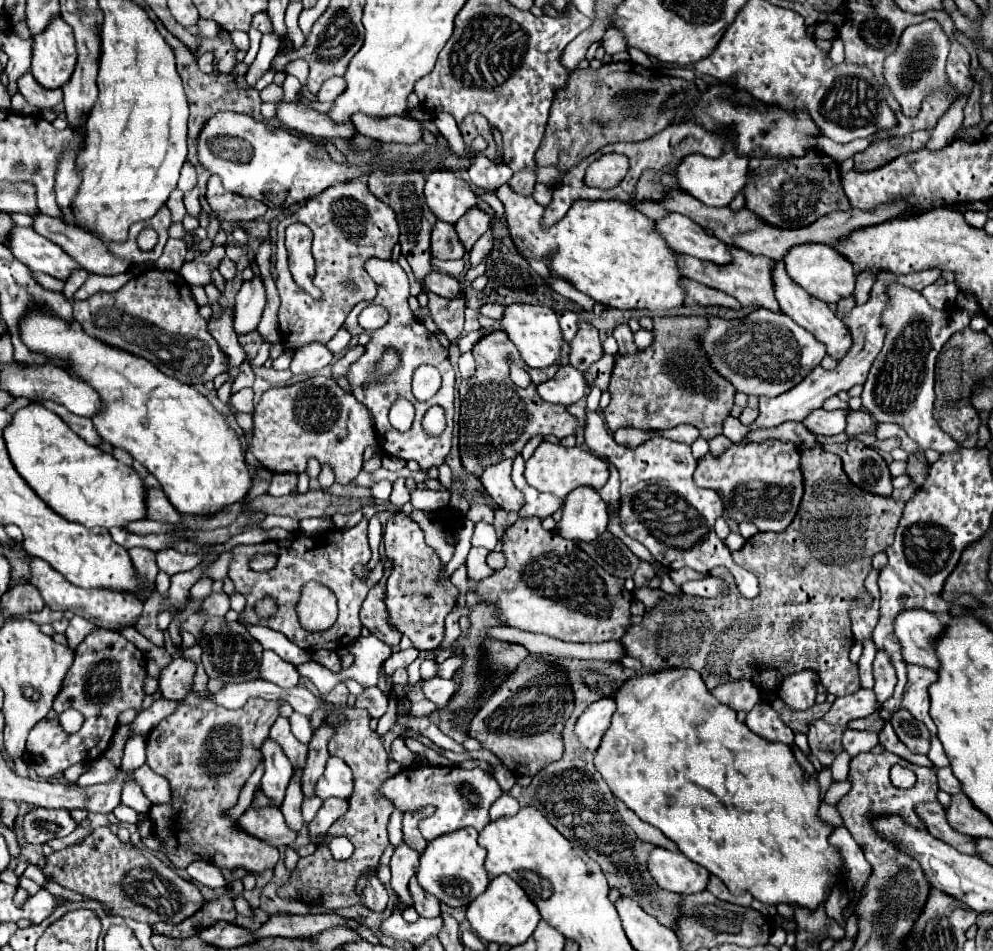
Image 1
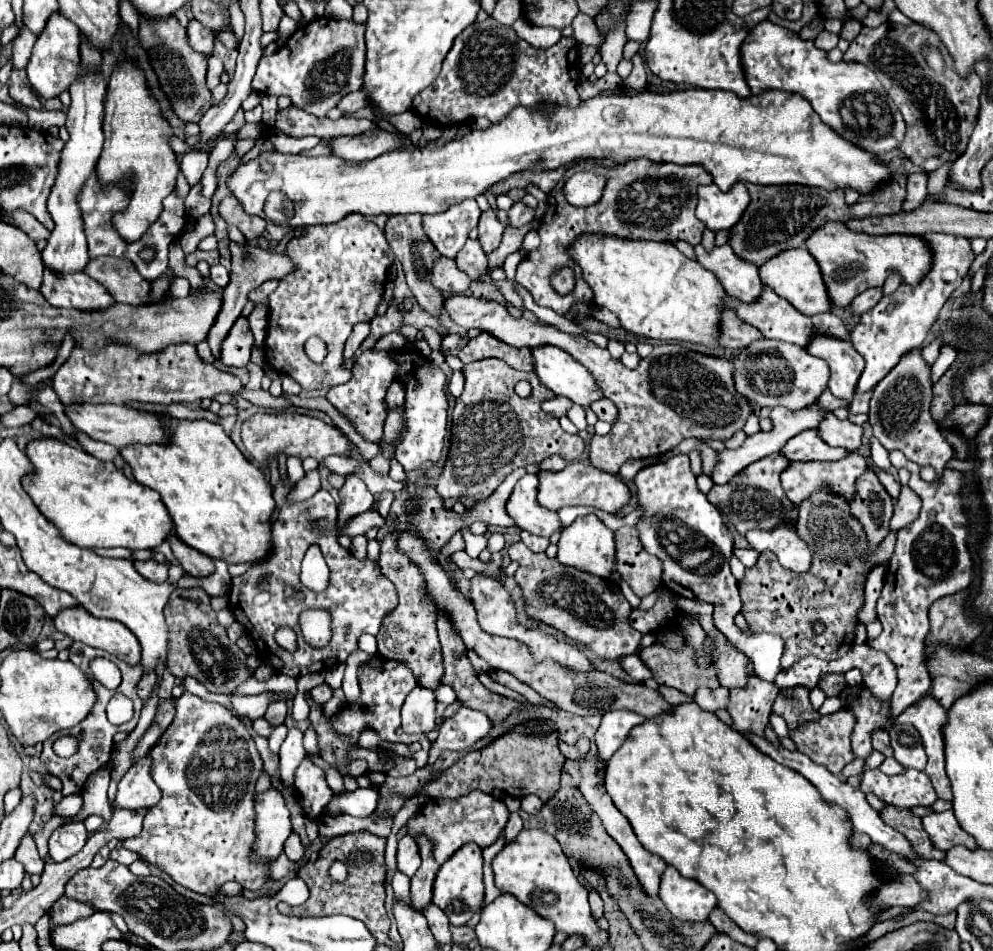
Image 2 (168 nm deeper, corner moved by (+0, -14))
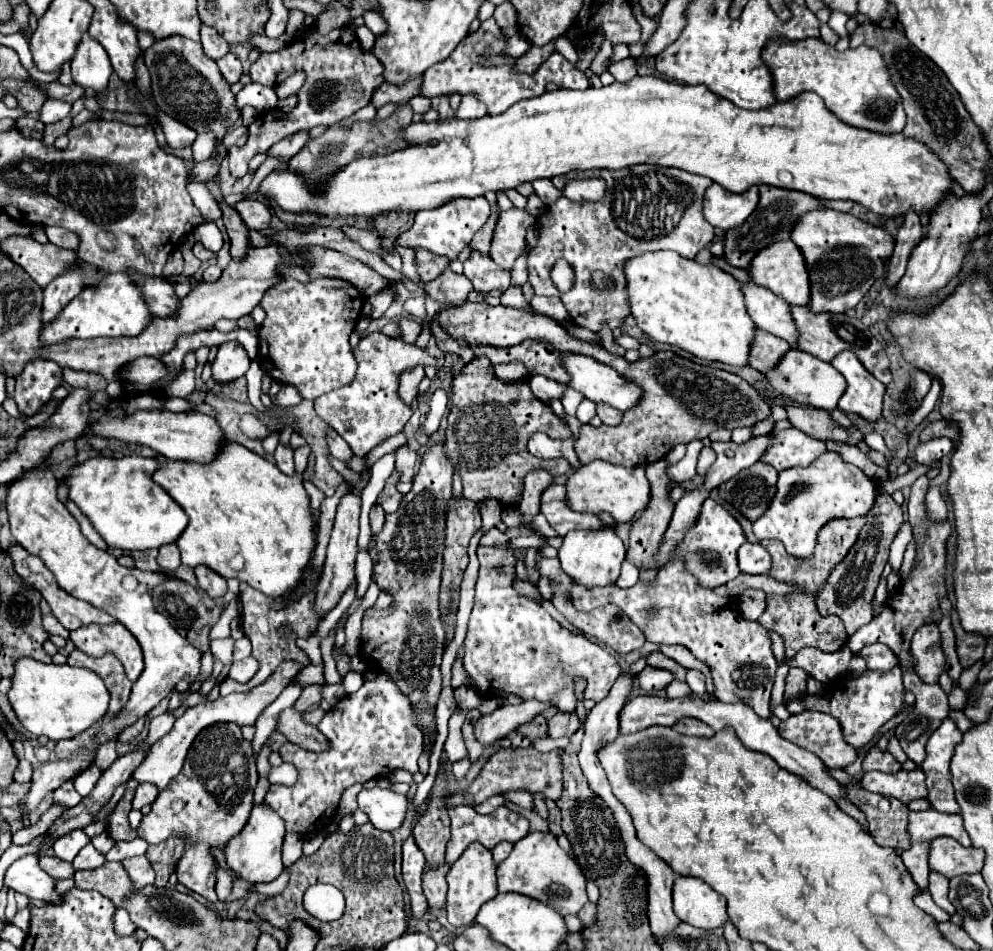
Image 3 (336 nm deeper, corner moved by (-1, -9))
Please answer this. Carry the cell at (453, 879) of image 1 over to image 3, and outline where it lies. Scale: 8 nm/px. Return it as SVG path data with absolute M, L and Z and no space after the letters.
M473 842L461 856L457 862L451 864L449 872L447 872L447 916L449 922L453 926L469 926L471 922L475 922L475 916L479 912L479 908L497 896L497 882L495 882L495 868L497 864L491 858L491 852L481 846L479 842Z

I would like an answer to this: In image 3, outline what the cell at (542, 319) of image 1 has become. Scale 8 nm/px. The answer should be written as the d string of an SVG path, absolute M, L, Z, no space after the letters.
M563 352L561 366L569 374L569 386L593 402L605 402L625 412L639 400L639 386L627 382L611 366L599 364L595 358Z

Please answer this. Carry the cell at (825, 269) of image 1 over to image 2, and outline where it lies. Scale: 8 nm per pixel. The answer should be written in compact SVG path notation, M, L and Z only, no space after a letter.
M806 249L782 251L782 253L774 255L772 259L768 259L766 263L762 263L758 269L760 269L762 283L768 285L770 289L778 291L778 295L782 295L786 301L790 301L804 315L816 315L816 313L832 309L832 303L826 295L826 285L822 281L822 273L818 269L818 263Z

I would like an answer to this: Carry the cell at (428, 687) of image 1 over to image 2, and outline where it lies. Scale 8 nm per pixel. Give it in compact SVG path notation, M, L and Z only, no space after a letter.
M462 707L452 719L446 719L438 727L440 735L438 735L438 741L430 749L428 767L434 765L434 761L444 749L454 749L454 751L470 749L478 739L486 737L490 729L492 729L492 721L488 719L486 713Z

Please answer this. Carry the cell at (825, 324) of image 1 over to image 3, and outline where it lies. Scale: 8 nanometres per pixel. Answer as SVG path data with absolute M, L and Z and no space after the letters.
M849 350L839 352L831 360L831 366L837 368L847 380L847 390L839 400L839 408L847 414L859 414L865 420L875 422L881 416L885 386L871 376L859 358Z

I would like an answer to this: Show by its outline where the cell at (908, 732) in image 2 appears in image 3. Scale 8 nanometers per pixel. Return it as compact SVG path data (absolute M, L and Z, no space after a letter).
M907 670L903 672L903 685L907 692L911 692L915 696L915 710L911 714L907 714L907 718L897 726L895 736L901 742L903 752L907 754L909 760L913 760L915 764L923 764L925 760L925 742L931 736L931 732L935 730L935 726L939 726L939 720L947 718L949 712L949 704L947 704L947 694L943 692L941 686L931 686L925 684L915 671Z

